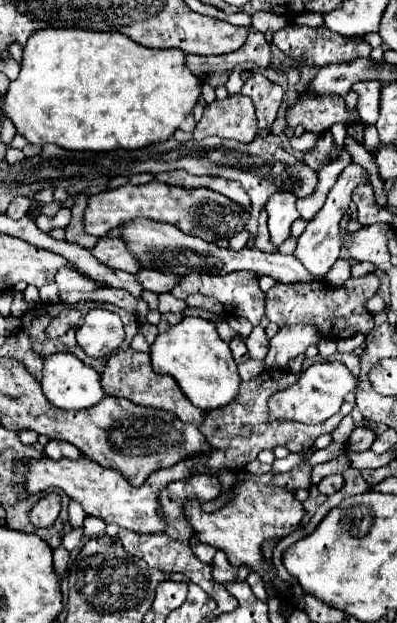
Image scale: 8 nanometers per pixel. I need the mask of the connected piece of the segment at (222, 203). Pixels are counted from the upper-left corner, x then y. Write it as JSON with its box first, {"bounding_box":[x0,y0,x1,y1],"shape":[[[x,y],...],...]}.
{"bounding_box":[83,181,249,241],"shape":[[[151,181],[147,185],[127,183],[113,191],[105,191],[105,193],[89,197],[89,205],[85,209],[85,219],[83,219],[83,231],[87,235],[103,237],[109,229],[119,227],[121,223],[133,221],[137,217],[159,221],[159,223],[167,221],[179,227],[187,235],[197,235],[205,241],[219,241],[219,239],[229,239],[235,233],[243,231],[249,221],[249,211],[233,203],[231,199],[223,197],[221,193],[205,189],[205,187],[183,189],[183,187],[175,187],[175,185],[167,185],[159,181]]]}

